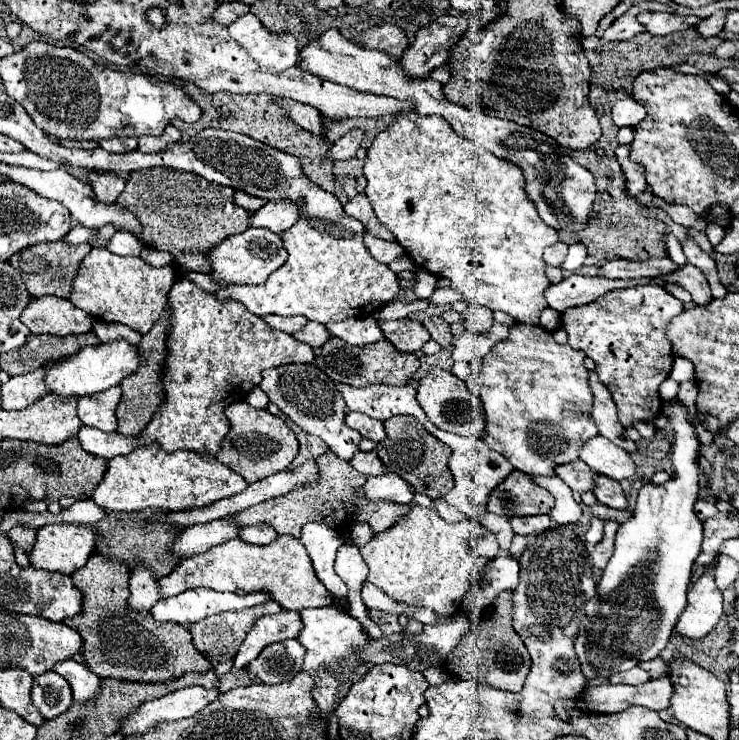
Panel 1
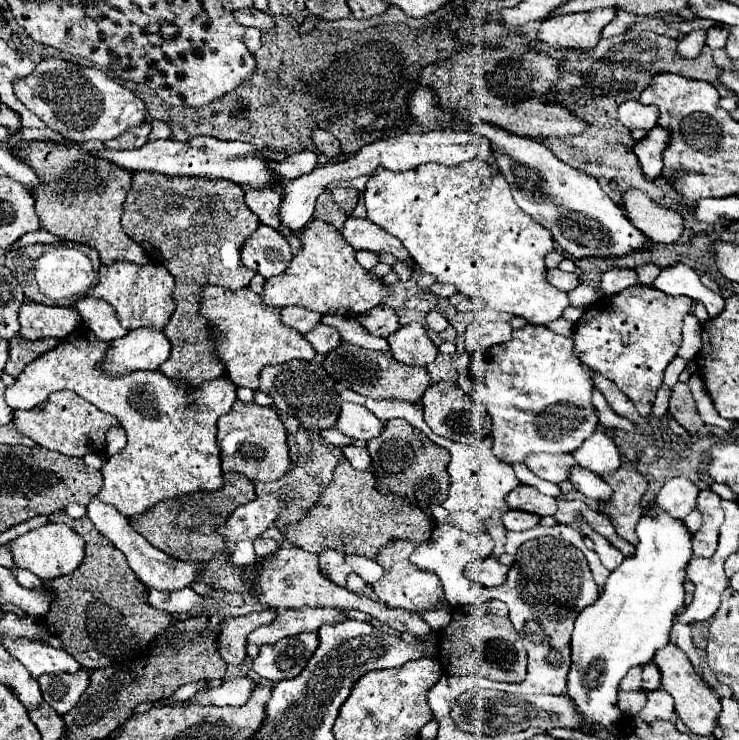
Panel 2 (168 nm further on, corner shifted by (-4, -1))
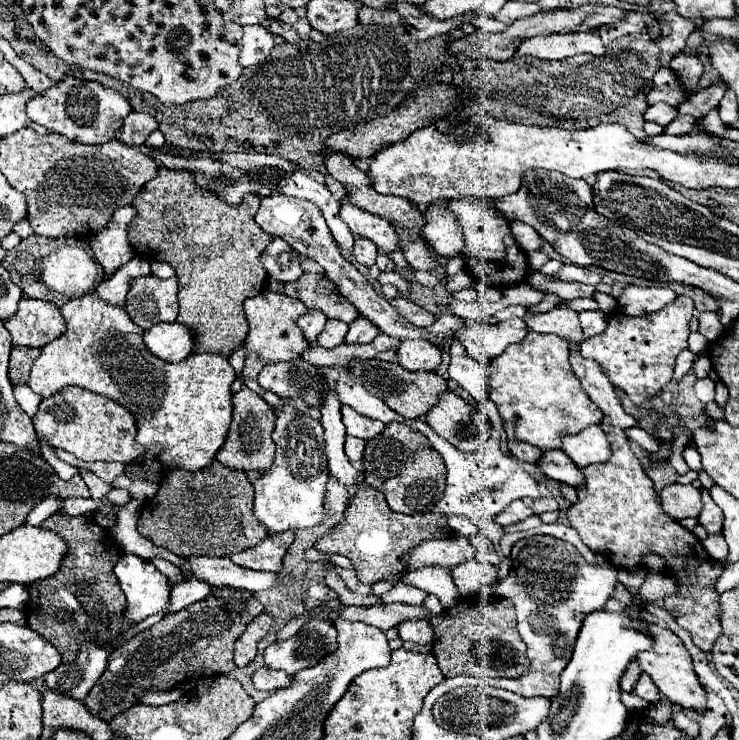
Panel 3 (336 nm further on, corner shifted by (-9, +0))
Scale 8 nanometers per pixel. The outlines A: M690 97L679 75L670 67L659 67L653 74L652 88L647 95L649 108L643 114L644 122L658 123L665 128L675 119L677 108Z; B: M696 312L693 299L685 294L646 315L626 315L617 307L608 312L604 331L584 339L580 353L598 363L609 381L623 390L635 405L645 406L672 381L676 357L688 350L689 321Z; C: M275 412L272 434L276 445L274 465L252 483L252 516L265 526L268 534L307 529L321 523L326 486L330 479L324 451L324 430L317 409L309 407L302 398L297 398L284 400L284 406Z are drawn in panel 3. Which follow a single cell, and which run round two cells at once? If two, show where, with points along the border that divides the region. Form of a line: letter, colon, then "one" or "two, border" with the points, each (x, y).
A: two, border (650, 106), (661, 101), (676, 108)
B: one
C: one

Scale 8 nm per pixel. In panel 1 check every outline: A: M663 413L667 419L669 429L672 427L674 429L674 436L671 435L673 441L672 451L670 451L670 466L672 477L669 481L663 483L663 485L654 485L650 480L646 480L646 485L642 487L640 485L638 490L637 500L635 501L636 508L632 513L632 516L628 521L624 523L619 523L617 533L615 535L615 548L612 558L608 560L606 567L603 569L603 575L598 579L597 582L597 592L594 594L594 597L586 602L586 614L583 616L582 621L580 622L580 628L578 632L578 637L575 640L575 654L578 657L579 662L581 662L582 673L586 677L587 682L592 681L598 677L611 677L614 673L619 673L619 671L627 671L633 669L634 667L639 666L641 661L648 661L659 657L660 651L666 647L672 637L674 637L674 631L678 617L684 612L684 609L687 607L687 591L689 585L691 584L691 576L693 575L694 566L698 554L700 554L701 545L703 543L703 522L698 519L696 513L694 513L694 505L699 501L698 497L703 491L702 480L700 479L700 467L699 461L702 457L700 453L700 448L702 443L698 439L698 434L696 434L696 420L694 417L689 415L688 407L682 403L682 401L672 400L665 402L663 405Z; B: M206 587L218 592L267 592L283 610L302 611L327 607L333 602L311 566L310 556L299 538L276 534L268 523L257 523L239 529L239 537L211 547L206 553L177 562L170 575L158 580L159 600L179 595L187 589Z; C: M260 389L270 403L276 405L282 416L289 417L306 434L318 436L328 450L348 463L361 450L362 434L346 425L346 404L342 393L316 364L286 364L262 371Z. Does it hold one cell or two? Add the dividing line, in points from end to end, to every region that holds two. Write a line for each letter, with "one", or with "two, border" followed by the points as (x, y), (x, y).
A: one
B: two, border (277, 534), (267, 544), (260, 545), (251, 544), (238, 538)
C: one

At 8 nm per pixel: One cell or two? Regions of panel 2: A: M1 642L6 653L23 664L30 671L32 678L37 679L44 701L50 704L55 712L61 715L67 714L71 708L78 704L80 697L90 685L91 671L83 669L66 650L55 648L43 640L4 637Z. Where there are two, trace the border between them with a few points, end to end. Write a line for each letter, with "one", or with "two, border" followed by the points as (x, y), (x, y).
A: two, border (83, 669), (74, 672), (57, 671), (44, 673), (36, 678)

